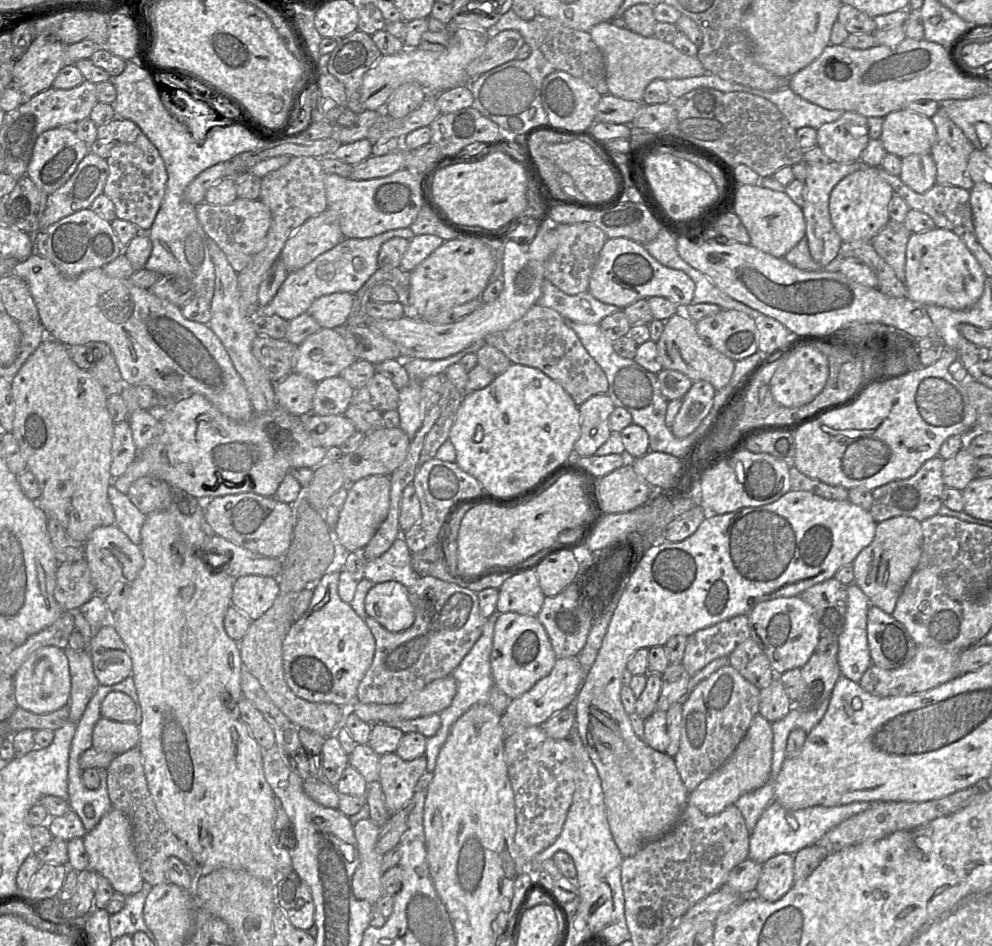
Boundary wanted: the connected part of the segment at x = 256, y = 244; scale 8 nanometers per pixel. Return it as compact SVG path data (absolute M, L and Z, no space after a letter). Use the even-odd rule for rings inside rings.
M237 198L227 205L202 202L196 206L196 214L208 237L225 253L237 274L246 268L264 247L272 219L269 208L260 199L245 198Z

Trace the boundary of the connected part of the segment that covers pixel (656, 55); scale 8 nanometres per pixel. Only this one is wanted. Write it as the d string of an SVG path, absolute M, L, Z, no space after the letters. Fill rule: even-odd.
M610 21L596 24L589 34L604 57L608 93L624 100L642 101L645 88L654 79L690 78L707 73L697 56L685 55L672 43L618 28Z

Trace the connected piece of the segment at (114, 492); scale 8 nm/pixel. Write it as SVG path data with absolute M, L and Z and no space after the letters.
M112 483L108 487L108 498L113 506L115 525L139 546L146 515L133 504L127 494L120 492Z

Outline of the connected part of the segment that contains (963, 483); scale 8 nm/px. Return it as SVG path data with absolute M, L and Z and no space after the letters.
M964 447L952 458L944 460L942 476L945 486L964 490L975 479L973 473L975 460L976 457Z

